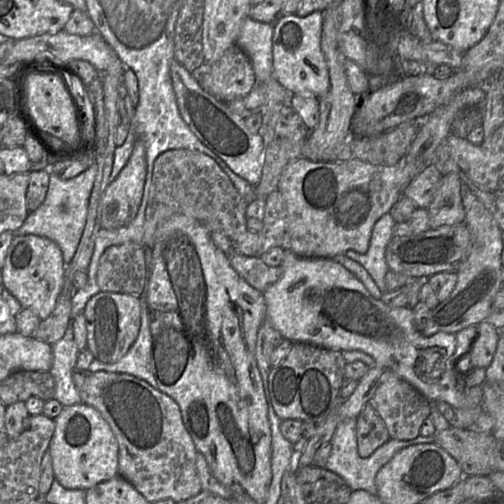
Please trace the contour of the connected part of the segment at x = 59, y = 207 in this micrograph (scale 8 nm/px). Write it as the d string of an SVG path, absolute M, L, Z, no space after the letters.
M93 163L91 167L80 175L67 180L60 179L52 173L53 164L48 164L43 170L49 174L49 184L45 199L35 211L28 214L24 223L13 232L13 235L37 235L52 240L60 248L66 265L73 259L84 231L89 200L98 167L96 163Z

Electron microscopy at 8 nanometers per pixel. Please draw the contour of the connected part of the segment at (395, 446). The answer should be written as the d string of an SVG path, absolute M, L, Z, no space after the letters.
M349 418L339 422L330 440L332 449L324 466L324 468L327 470L334 472L335 474L342 477L353 491L364 490L369 493L376 493L377 487L375 478L378 471L387 462L389 462L398 451L412 445L434 443L435 438L435 435L419 435L413 440L395 440L390 438L386 443L377 448L369 457L362 458L358 454L356 425L357 418Z

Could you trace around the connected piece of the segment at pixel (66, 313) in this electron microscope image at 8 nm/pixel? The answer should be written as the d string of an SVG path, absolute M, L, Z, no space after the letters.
M65 281L54 310L46 319L40 321L32 337L52 345L64 336L71 320L71 299L75 292L71 281Z

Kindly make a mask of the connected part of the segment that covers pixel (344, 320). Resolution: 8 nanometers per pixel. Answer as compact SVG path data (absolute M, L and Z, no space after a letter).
M286 251L280 267L281 277L269 286L263 295L266 303L265 322L279 331L284 339L336 351L362 351L370 355L376 365L394 372L407 381L427 400L446 402L457 408L473 408L462 404L462 397L458 397L462 385L456 379L456 366L455 370L453 369L455 334L439 332L432 336L422 335L414 326L412 308L391 308L380 299L374 298L352 273L333 259L303 259Z

